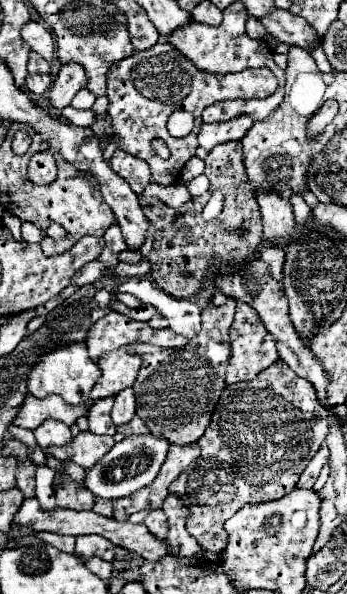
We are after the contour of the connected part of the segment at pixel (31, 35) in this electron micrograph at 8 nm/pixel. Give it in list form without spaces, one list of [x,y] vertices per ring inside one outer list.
[[[29,21],[23,29],[21,29],[21,37],[25,39],[25,43],[39,53],[47,63],[53,63],[55,59],[55,45],[53,45],[53,37],[51,33],[37,21]]]

